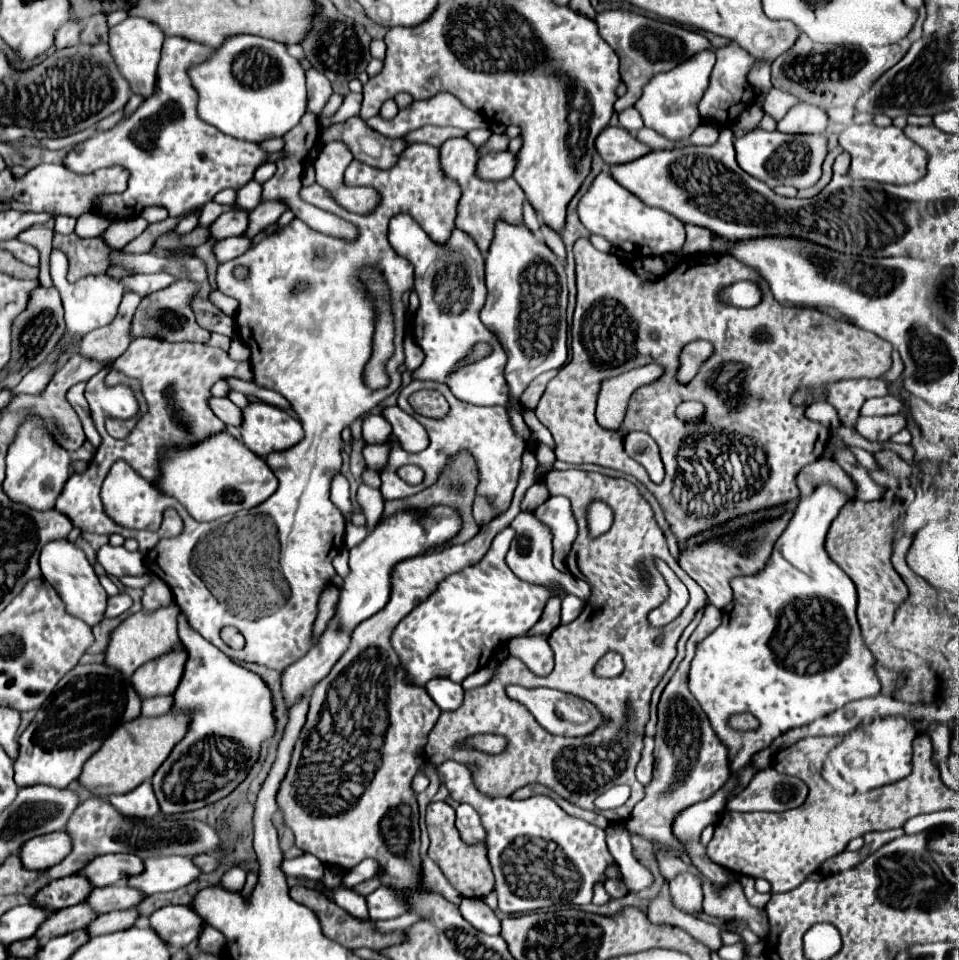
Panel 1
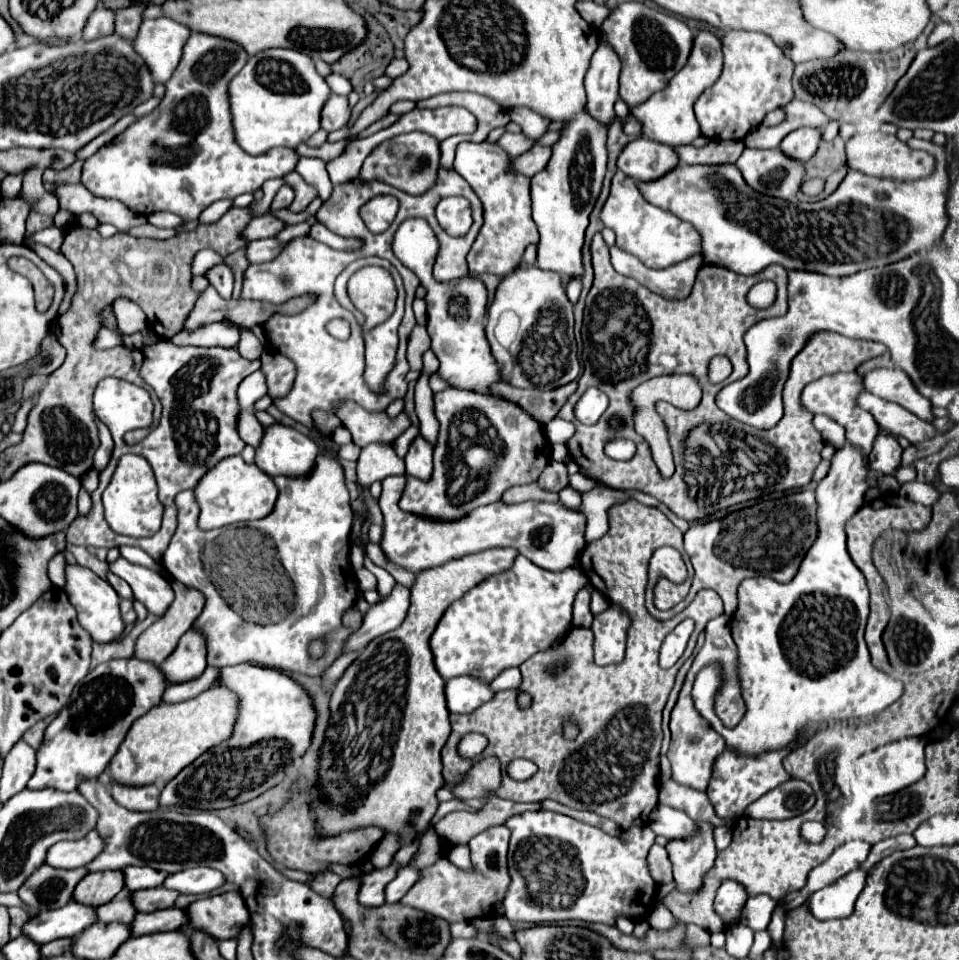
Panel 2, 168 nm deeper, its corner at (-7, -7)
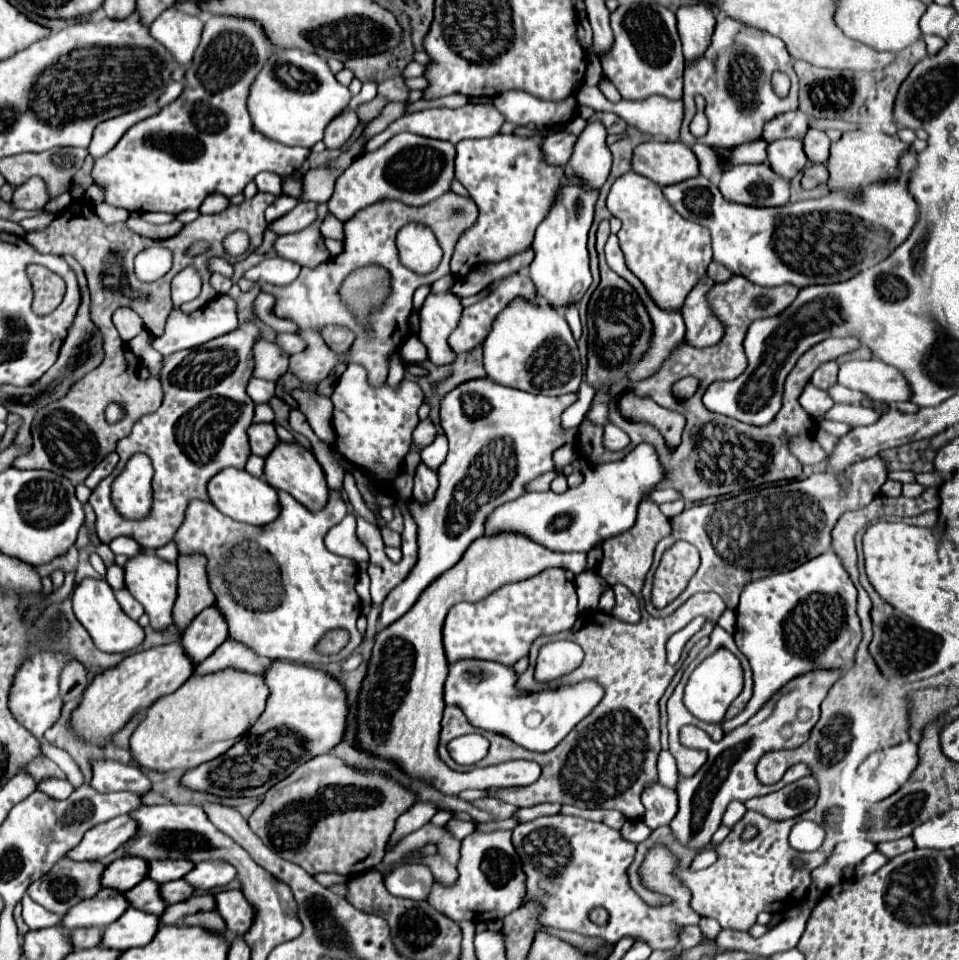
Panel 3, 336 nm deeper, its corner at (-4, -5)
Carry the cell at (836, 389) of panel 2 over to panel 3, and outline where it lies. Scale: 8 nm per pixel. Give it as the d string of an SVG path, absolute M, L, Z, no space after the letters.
M827 361L827 363L821 363L819 369L813 373L811 377L813 385L827 391L831 385L837 383L837 363L835 361Z

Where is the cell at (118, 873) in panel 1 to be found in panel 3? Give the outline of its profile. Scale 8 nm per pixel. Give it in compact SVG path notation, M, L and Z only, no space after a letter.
M151 861L149 877L153 877L159 883L169 883L185 877L185 873L189 873L193 867L193 861Z

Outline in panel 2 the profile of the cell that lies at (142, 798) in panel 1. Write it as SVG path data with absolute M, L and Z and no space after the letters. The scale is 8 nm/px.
M112 783L112 799L126 807L128 811L156 811L158 809L158 797L160 791L156 785L144 785L144 787L126 787Z

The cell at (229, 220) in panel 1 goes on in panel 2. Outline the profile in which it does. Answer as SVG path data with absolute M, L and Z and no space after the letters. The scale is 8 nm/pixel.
M262 215L262 217L254 217L240 235L244 241L266 239L266 237L274 237L282 227L284 227L284 223L280 219L276 219L272 215Z

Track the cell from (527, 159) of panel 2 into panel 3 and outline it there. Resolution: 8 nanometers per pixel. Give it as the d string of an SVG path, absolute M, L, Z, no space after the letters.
M559 131L555 135L545 137L545 141L543 141L545 159L551 165L565 165L569 161L569 157L573 155L575 141L577 141L577 135L567 133L567 131Z

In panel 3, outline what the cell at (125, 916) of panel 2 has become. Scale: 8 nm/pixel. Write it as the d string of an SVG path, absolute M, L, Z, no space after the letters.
M149 877L143 879L139 885L135 885L133 889L129 889L125 895L129 897L133 907L143 909L153 915L161 915L167 909L165 899L161 897L161 883L149 879Z

